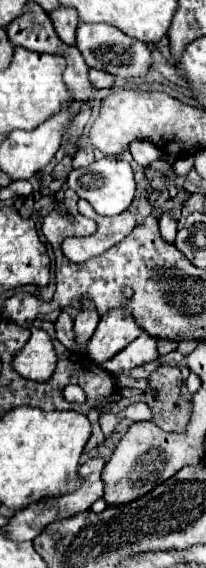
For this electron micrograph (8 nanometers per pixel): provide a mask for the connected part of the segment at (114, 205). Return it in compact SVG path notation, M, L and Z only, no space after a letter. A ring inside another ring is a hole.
M102 157L88 167L72 169L68 173L66 185L70 189L74 189L78 193L78 197L86 199L98 215L104 215L104 217L114 217L114 215L120 215L122 211L126 211L134 199L134 193L136 193L132 167L126 161L120 161L114 157Z

